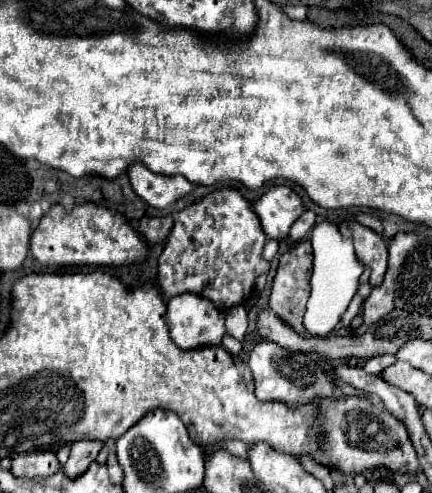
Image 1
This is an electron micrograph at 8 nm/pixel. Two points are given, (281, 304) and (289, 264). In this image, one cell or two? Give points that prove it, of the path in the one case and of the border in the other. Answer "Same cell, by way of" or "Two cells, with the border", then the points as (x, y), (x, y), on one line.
Same cell, by way of (277, 284)

